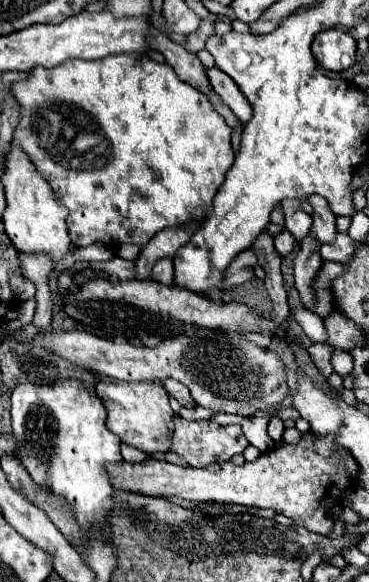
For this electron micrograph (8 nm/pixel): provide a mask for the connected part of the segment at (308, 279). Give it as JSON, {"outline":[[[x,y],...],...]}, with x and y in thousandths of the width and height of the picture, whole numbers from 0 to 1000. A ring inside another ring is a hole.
{"outline":[[[837,400],[832,407],[821,407],[821,414],[810,414],[816,428],[799,442],[799,493],[816,507],[816,517],[827,527],[848,527],[848,476],[859,473],[864,459],[870,459],[870,438],[864,438],[864,424],[870,418]]]}

